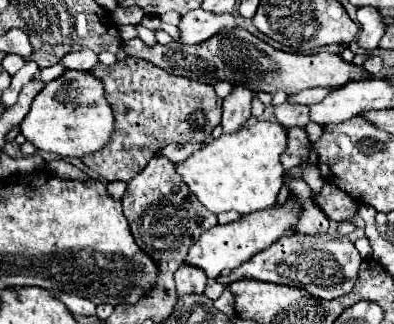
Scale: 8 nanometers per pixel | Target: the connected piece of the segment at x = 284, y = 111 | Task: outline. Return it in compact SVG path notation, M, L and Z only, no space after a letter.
M280 104L280 106L274 106L274 114L278 116L278 122L286 128L290 126L300 126L304 128L308 124L308 106L302 106L302 104Z

